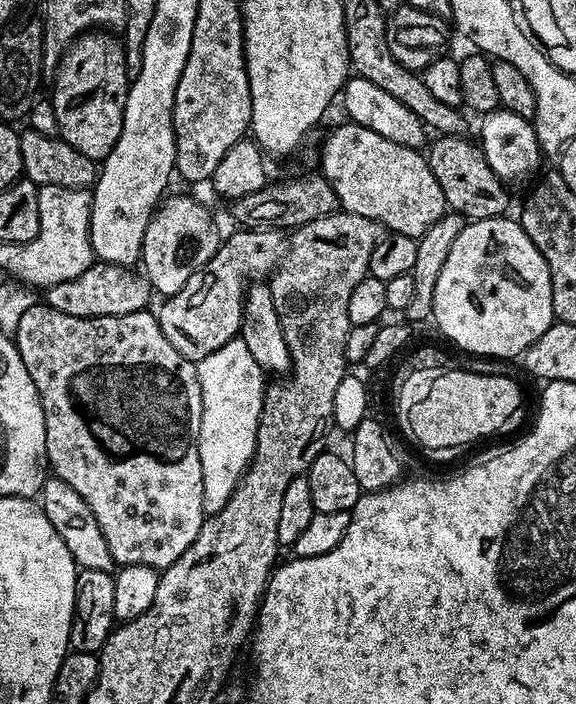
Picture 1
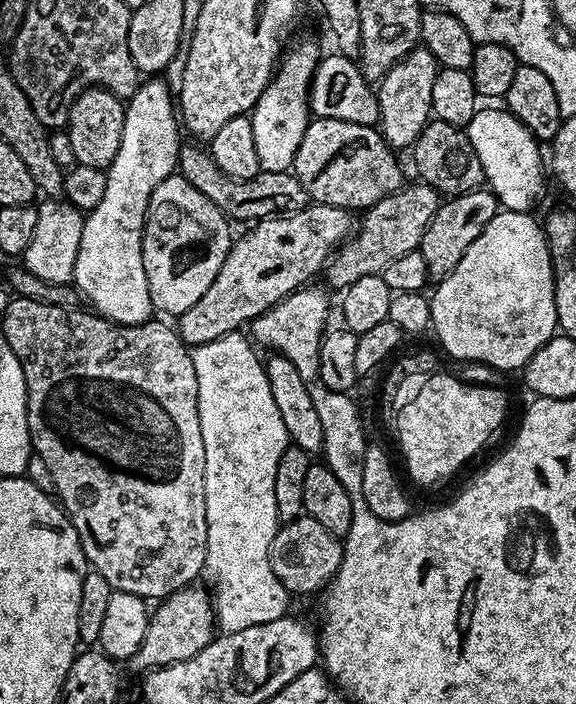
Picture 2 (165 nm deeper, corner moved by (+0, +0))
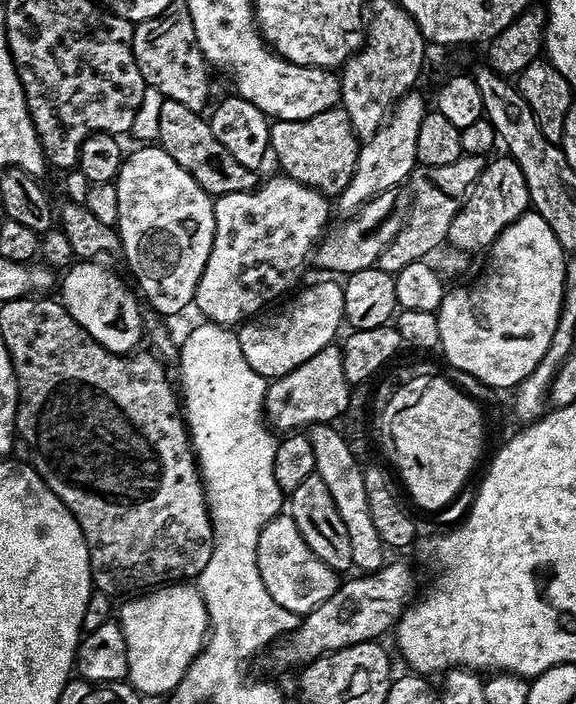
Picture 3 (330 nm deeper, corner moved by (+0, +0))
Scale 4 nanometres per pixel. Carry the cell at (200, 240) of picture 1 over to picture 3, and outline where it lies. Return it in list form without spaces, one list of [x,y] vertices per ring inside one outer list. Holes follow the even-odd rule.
[[[140,146],[137,152],[129,151],[124,157],[124,164],[115,178],[118,190],[118,218],[114,225],[120,234],[123,259],[128,260],[128,268],[132,271],[131,279],[136,279],[135,287],[142,293],[143,299],[153,313],[161,317],[176,316],[184,307],[191,305],[196,298],[198,278],[202,278],[202,270],[206,270],[206,258],[210,258],[210,250],[214,242],[214,200],[204,192],[170,154],[159,146]]]

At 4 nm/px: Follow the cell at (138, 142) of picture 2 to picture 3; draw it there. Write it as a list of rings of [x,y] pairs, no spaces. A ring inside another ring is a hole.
[[[89,260],[73,263],[59,281],[58,296],[70,318],[74,318],[74,322],[78,322],[78,326],[82,326],[82,330],[94,338],[94,342],[106,346],[106,350],[111,352],[128,354],[141,347],[145,335],[145,313],[140,312],[141,301],[129,281],[124,281],[118,273],[112,271],[116,270],[107,264],[95,264]]]

